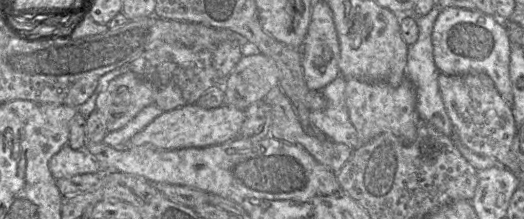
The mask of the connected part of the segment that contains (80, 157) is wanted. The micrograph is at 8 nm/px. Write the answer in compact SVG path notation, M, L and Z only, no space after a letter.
M67 144L52 156L49 161L49 169L56 180L86 173L116 172L105 170L84 149L74 150Z

